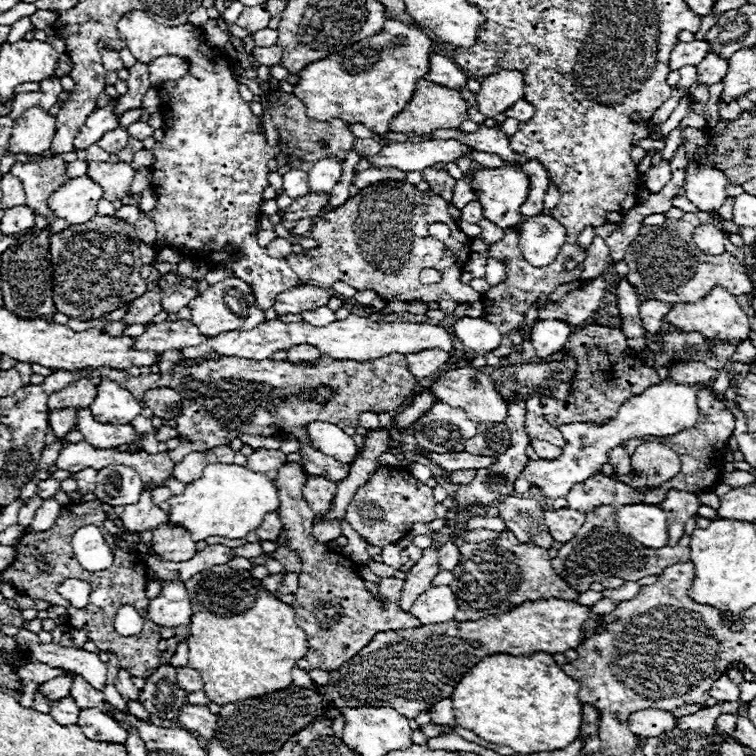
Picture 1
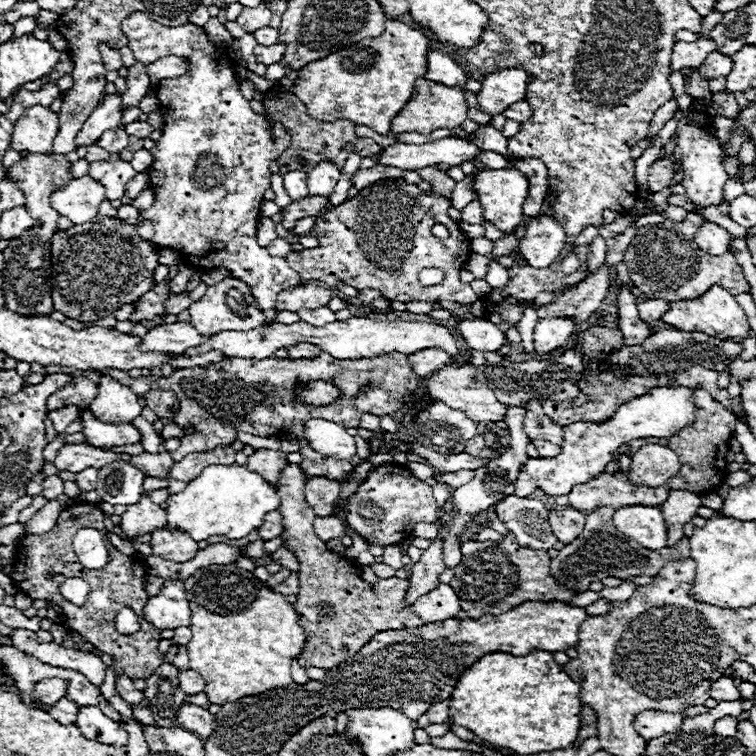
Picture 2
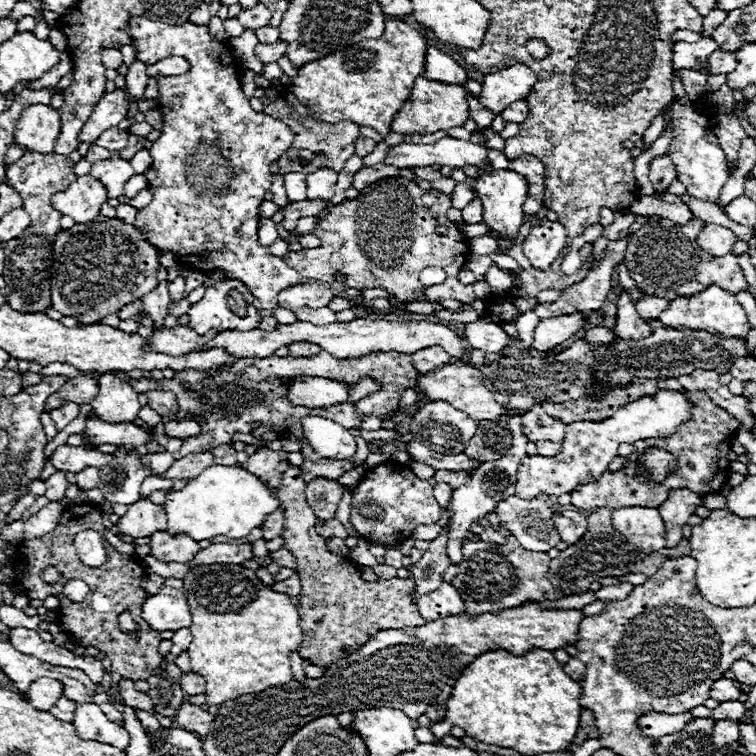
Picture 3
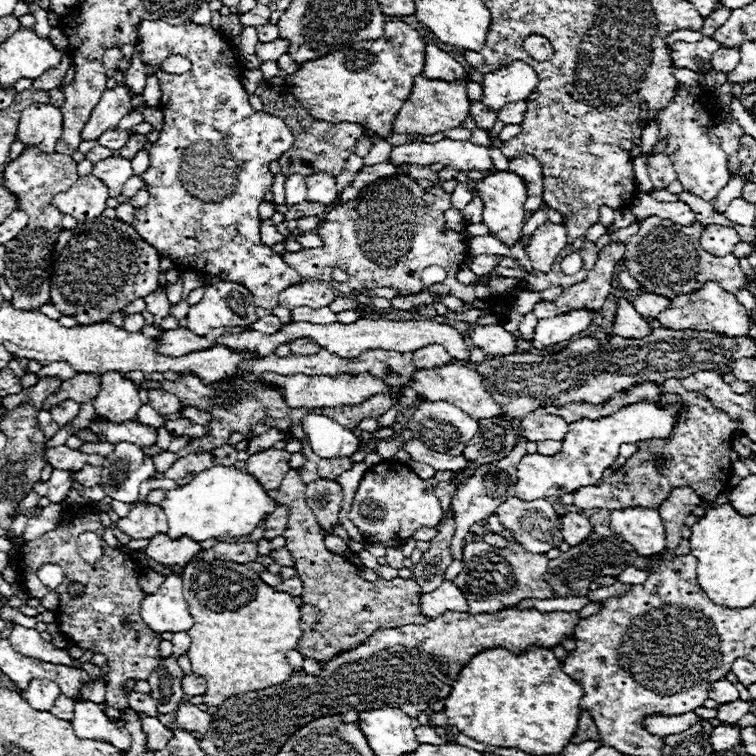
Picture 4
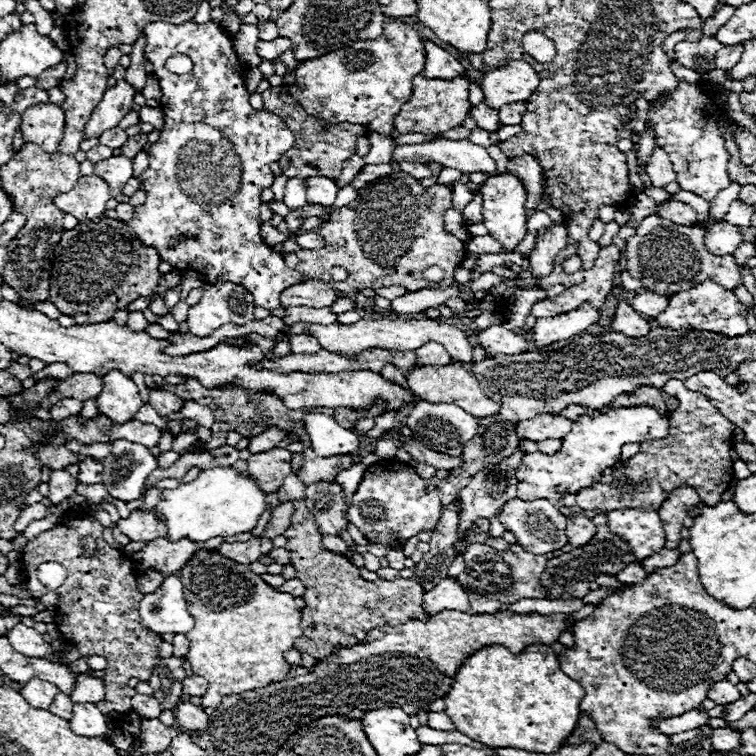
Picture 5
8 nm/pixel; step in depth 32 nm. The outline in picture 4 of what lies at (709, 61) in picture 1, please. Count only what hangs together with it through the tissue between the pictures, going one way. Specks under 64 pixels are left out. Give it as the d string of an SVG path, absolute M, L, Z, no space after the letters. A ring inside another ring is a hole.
M720 48L712 56L712 68L718 72L732 72L732 68L740 62L740 48Z

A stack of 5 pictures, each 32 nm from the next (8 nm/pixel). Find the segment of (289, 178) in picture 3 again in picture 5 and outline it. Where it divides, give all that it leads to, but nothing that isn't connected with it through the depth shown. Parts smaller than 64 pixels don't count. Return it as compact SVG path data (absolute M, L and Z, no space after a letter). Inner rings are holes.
M290 178L284 190L284 200L282 200L290 210L292 208L302 208L306 206L306 180L302 178Z

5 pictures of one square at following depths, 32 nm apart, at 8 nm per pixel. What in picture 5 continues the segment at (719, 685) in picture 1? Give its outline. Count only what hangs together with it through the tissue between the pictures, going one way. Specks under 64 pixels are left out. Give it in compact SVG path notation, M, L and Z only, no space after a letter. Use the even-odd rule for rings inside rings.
M720 680L720 682L712 684L712 688L708 690L708 698L714 700L716 704L732 704L740 698L740 692L728 680Z

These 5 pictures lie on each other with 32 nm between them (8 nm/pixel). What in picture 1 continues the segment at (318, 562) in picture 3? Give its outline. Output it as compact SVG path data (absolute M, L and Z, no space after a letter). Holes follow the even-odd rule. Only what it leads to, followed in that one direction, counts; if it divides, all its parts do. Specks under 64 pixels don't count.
M288 462L284 464L284 468L280 468L276 488L280 496L278 512L288 536L286 546L292 548L302 560L302 570L298 574L300 588L294 594L296 602L292 604L292 608L296 608L296 624L300 624L300 628L304 628L306 632L308 652L304 658L298 660L298 666L304 670L320 668L330 672L340 668L356 652L360 652L360 648L364 648L376 632L416 628L420 626L420 620L400 608L400 594L404 590L404 580L382 578L378 582L378 596L384 600L382 604L380 598L368 592L352 560L336 552L330 552L326 544L318 542L312 536L312 520L316 518L316 514L312 512L312 508L308 508L302 496L304 484L306 476L298 462Z

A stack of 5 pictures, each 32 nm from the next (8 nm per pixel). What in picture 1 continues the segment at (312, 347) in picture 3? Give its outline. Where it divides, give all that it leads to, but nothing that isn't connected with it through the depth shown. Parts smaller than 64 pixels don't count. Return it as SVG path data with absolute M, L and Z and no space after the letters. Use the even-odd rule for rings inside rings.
M300 344L298 348L288 350L290 362L310 362L310 364L314 364L318 358L320 358L320 350L312 348L310 344Z

